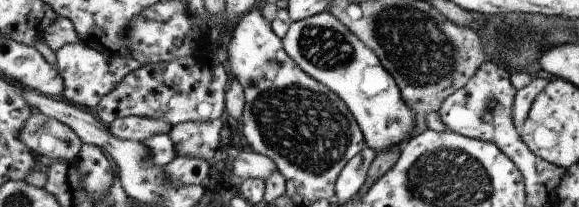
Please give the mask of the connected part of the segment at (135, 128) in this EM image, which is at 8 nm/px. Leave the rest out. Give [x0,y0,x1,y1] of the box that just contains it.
[108,116,171,142]

